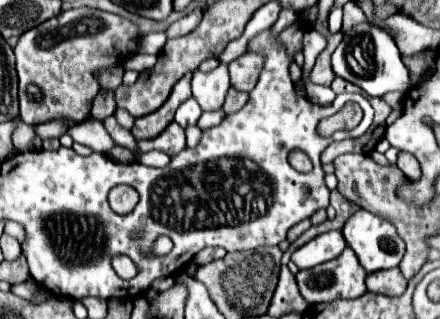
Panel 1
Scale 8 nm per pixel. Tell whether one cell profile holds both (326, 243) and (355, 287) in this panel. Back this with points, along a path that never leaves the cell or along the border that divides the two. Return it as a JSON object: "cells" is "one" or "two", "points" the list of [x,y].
{"cells":"two","points":[[300,269],[313,268],[313,266],[323,264],[323,262],[334,260],[348,247]]}

